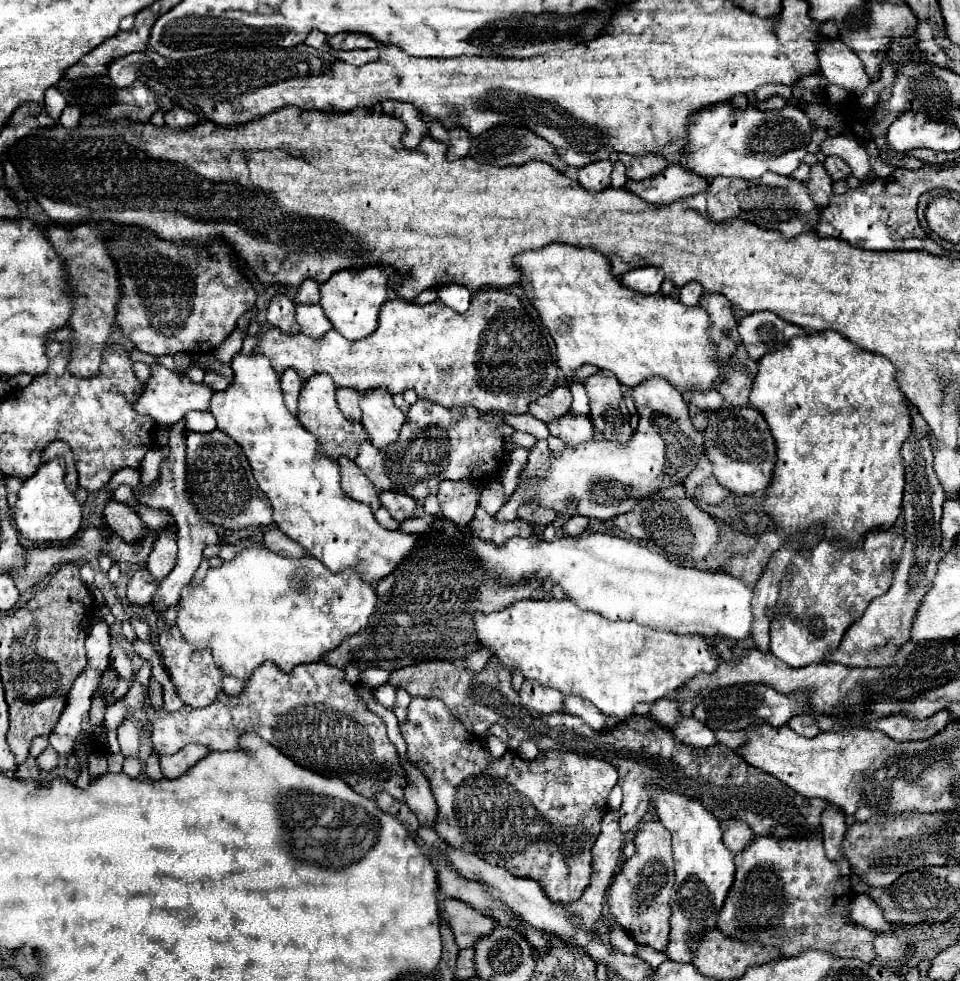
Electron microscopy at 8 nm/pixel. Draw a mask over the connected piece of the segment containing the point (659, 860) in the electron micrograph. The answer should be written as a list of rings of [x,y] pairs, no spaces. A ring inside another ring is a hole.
[[[648,821],[634,837],[636,853],[626,859],[620,873],[608,887],[608,907],[616,923],[620,923],[638,945],[648,945],[654,951],[664,951],[670,943],[670,891],[674,885],[674,863],[668,829],[658,821]]]

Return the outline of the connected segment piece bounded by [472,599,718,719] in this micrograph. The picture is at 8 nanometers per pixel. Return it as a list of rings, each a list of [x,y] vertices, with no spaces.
[[[522,599],[496,613],[474,613],[478,643],[496,655],[498,665],[506,671],[520,671],[524,679],[538,681],[564,695],[576,695],[592,701],[602,713],[616,715],[618,719],[632,717],[636,703],[654,703],[668,693],[676,691],[684,681],[698,673],[714,673],[718,661],[712,657],[704,637],[676,635],[658,629],[642,627],[634,621],[608,621],[596,613],[584,613],[572,601],[556,599]]]

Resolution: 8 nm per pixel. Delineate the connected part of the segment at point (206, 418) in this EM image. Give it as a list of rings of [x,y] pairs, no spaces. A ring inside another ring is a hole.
[[[204,411],[204,413],[188,413],[186,417],[186,427],[188,431],[200,431],[200,433],[210,433],[216,429],[216,419],[212,417],[212,413]]]

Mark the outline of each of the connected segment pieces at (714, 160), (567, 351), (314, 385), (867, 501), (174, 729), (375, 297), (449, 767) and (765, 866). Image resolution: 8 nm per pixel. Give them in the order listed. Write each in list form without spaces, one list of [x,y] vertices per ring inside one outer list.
[[[722,101],[692,115],[684,145],[688,155],[680,159],[680,165],[700,177],[724,175],[754,181],[766,171],[790,175],[806,157],[810,137],[810,119],[794,103],[788,103],[782,109],[760,109],[754,103],[748,103],[746,109],[740,109],[732,101]]]
[[[550,243],[550,245],[542,247],[542,249],[536,249],[536,251],[522,251],[522,253],[518,253],[518,255],[514,257],[514,265],[516,265],[516,269],[522,273],[522,277],[520,277],[520,287],[526,291],[526,299],[536,307],[536,311],[538,311],[542,323],[548,327],[548,331],[550,331],[550,335],[552,335],[552,339],[554,339],[554,343],[556,343],[556,347],[558,347],[558,367],[564,371],[566,381],[572,379],[572,375],[574,375],[576,369],[580,369],[582,365],[592,363],[592,365],[598,365],[600,369],[612,371],[612,373],[618,377],[618,381],[620,381],[622,385],[628,385],[628,387],[636,387],[640,381],[644,381],[644,379],[648,379],[648,377],[652,377],[652,375],[660,375],[660,377],[664,377],[670,385],[674,385],[674,387],[684,395],[684,401],[690,401],[692,393],[708,393],[708,391],[714,391],[714,389],[720,387],[722,377],[720,377],[720,371],[718,371],[716,361],[714,361],[716,347],[712,345],[712,341],[710,341],[710,337],[708,337],[708,327],[710,327],[710,323],[708,323],[708,315],[706,315],[704,309],[700,309],[700,307],[686,307],[686,305],[682,305],[678,299],[674,299],[674,297],[664,297],[664,295],[660,295],[660,293],[658,293],[658,295],[644,295],[644,293],[626,289],[626,287],[620,283],[620,279],[608,269],[608,265],[610,265],[608,257],[602,255],[602,253],[598,253],[596,249],[580,249],[580,247],[566,245],[566,243]]]
[[[314,375],[304,383],[298,399],[298,421],[316,437],[318,453],[330,457],[332,461],[336,461],[338,457],[348,457],[354,461],[358,455],[358,447],[368,439],[364,427],[360,423],[348,421],[336,407],[336,387],[328,375]]]
[[[822,331],[818,335],[794,337],[780,351],[772,351],[772,353],[764,355],[758,363],[760,363],[760,371],[758,371],[758,377],[752,385],[750,405],[760,409],[760,413],[764,415],[764,419],[770,427],[770,433],[776,441],[776,459],[778,459],[776,467],[774,467],[774,473],[772,473],[772,481],[766,489],[764,511],[772,517],[772,521],[788,537],[792,537],[796,533],[804,533],[804,539],[798,545],[798,551],[804,551],[804,549],[812,551],[814,549],[812,545],[816,545],[820,539],[842,541],[844,547],[856,547],[856,545],[862,545],[862,539],[868,531],[872,531],[872,529],[890,529],[902,513],[904,465],[902,465],[902,457],[900,457],[900,447],[902,447],[902,441],[908,437],[908,431],[910,431],[910,409],[906,407],[906,403],[904,403],[906,397],[898,387],[894,365],[882,355],[874,355],[870,351],[864,351],[864,349],[856,347],[852,341],[844,339],[836,331]]]
[[[266,661],[256,669],[256,673],[252,673],[240,695],[231,697],[223,692],[212,705],[204,709],[194,709],[190,705],[184,705],[174,713],[164,711],[164,707],[154,709],[152,705],[144,709],[152,723],[152,749],[156,755],[178,753],[188,743],[202,743],[210,751],[232,751],[238,749],[240,735],[252,731],[262,739],[270,741],[270,745],[274,745],[294,763],[310,771],[322,773],[324,777],[340,777],[364,797],[374,797],[376,793],[386,789],[398,801],[406,801],[404,787],[408,779],[396,753],[396,747],[388,741],[384,721],[366,707],[362,697],[356,693],[356,687],[346,681],[342,669],[326,665],[322,661],[320,665],[300,665],[292,669],[292,673],[282,673],[272,661]]]
[[[374,267],[344,269],[334,273],[324,285],[320,285],[320,295],[322,295],[320,307],[324,309],[332,327],[340,335],[344,335],[350,341],[358,341],[376,331],[376,319],[378,319],[380,307],[388,299],[388,293],[390,291],[386,287],[386,277],[378,273]]]
[[[412,697],[406,723],[400,731],[408,743],[410,763],[426,775],[438,801],[436,833],[442,839],[460,851],[474,853],[492,865],[508,869],[512,875],[536,879],[552,901],[572,903],[582,895],[590,883],[592,843],[600,833],[602,817],[608,811],[608,793],[618,781],[618,773],[612,765],[608,765],[608,761],[552,751],[540,753],[531,761],[520,759],[516,752],[510,750],[495,759],[440,699]]]
[[[812,833],[808,837],[784,837],[776,839],[770,835],[756,835],[754,841],[734,855],[736,881],[726,897],[722,913],[718,917],[718,927],[724,935],[736,937],[746,943],[764,943],[778,947],[786,957],[800,955],[808,949],[822,949],[836,957],[858,957],[864,963],[874,961],[874,939],[876,931],[870,931],[846,917],[848,903],[852,901],[852,871],[846,859],[832,861],[824,853],[822,833]]]

